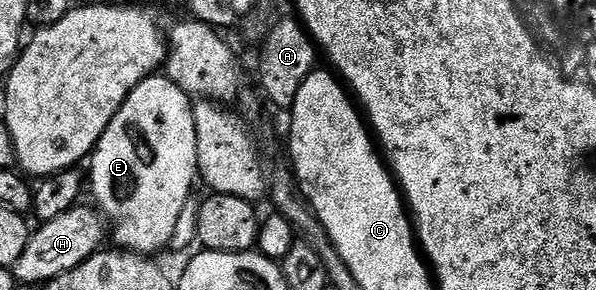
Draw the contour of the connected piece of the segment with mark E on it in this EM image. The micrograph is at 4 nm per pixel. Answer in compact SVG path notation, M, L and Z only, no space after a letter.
M155 73L150 78L145 79L140 85L136 85L136 89L132 89L132 93L124 101L122 108L116 113L116 117L112 117L112 121L108 125L108 129L104 129L104 133L100 137L100 141L92 154L89 156L90 163L90 179L88 175L88 191L94 194L93 202L96 204L97 210L114 226L114 239L119 248L127 251L135 252L139 255L147 257L153 256L153 251L169 248L172 241L172 233L176 229L176 221L180 221L180 213L184 213L186 204L191 202L192 195L190 190L194 187L194 179L199 178L198 173L198 154L196 153L196 121L194 120L194 103L191 96L185 95L184 92L175 85L171 79L167 79L165 74Z

